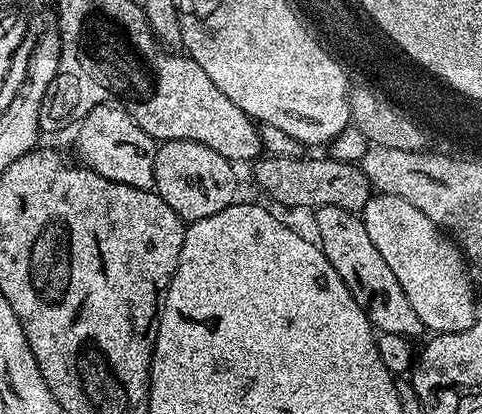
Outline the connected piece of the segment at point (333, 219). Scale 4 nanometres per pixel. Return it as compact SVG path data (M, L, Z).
M320 207L313 214L314 225L318 228L317 244L322 254L336 267L336 275L344 279L348 291L352 291L352 299L360 303L364 315L368 315L370 324L379 334L391 333L401 337L418 339L424 333L420 315L416 315L412 303L408 303L408 295L404 295L404 287L396 280L396 275L384 263L380 251L376 251L376 243L364 227L358 213L350 213L340 207Z

